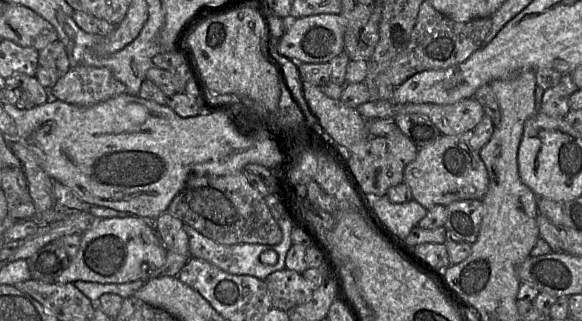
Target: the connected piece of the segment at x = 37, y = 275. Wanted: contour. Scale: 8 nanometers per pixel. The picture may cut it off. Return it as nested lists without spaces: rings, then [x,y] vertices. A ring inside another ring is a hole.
[[[51,242],[26,260],[31,279],[53,284],[68,267],[70,259],[66,251],[55,242]]]

